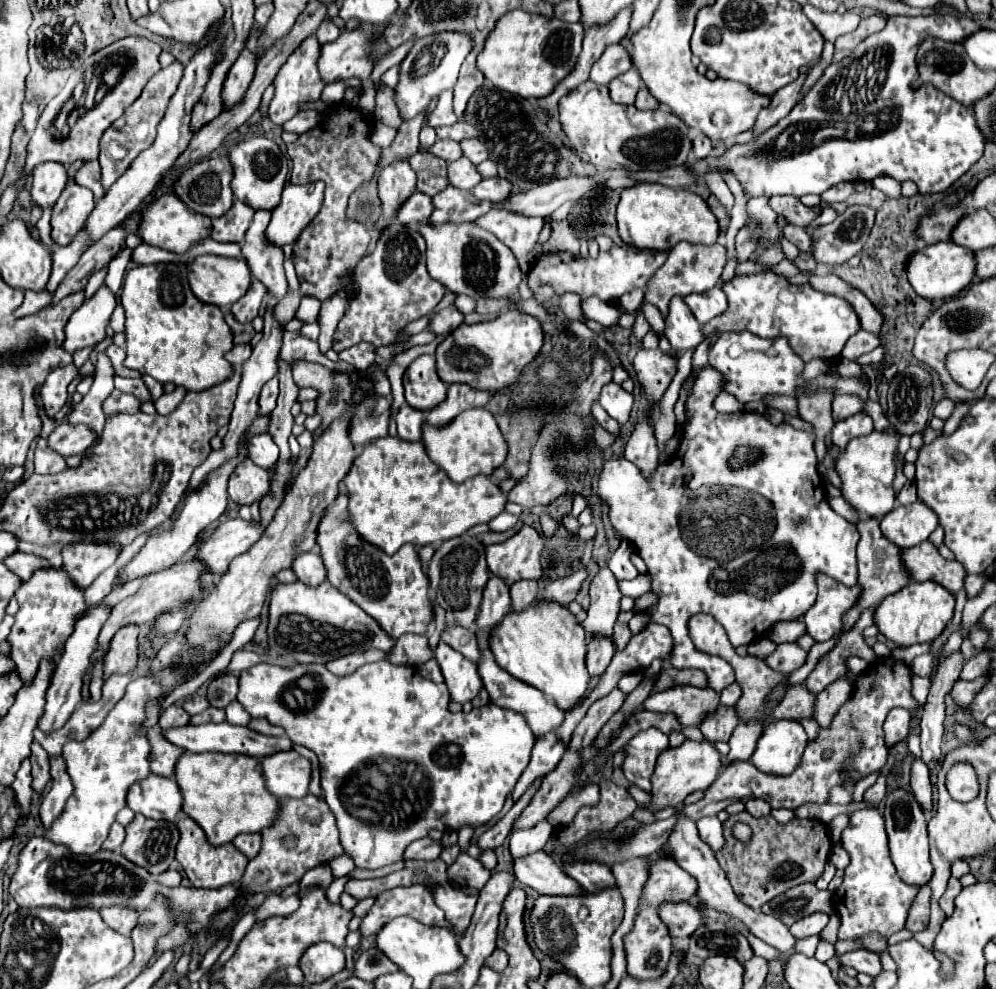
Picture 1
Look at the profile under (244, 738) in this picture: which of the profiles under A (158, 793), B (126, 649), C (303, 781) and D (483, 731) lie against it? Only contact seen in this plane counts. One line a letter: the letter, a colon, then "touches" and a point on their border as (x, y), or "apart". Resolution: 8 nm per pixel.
A: apart
B: apart
C: touches (276, 752)
D: touches (289, 739)

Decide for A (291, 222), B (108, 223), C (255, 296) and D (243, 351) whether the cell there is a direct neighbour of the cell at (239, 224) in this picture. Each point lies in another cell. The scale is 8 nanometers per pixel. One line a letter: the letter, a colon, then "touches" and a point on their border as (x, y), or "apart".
A: apart
B: apart
C: apart
D: apart

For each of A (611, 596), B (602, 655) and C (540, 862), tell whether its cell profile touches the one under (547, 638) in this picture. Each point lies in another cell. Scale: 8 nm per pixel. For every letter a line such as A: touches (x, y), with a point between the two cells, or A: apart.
A: touches (583, 631)
B: touches (585, 662)
C: apart

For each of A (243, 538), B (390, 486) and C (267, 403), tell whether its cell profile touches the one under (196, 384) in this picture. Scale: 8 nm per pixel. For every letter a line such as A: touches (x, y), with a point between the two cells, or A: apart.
A: apart
B: apart
C: apart

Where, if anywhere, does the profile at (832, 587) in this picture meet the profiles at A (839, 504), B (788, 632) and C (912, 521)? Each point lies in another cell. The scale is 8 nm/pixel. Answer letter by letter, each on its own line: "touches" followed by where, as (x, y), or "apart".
A: apart
B: touches (805, 626)
C: apart

